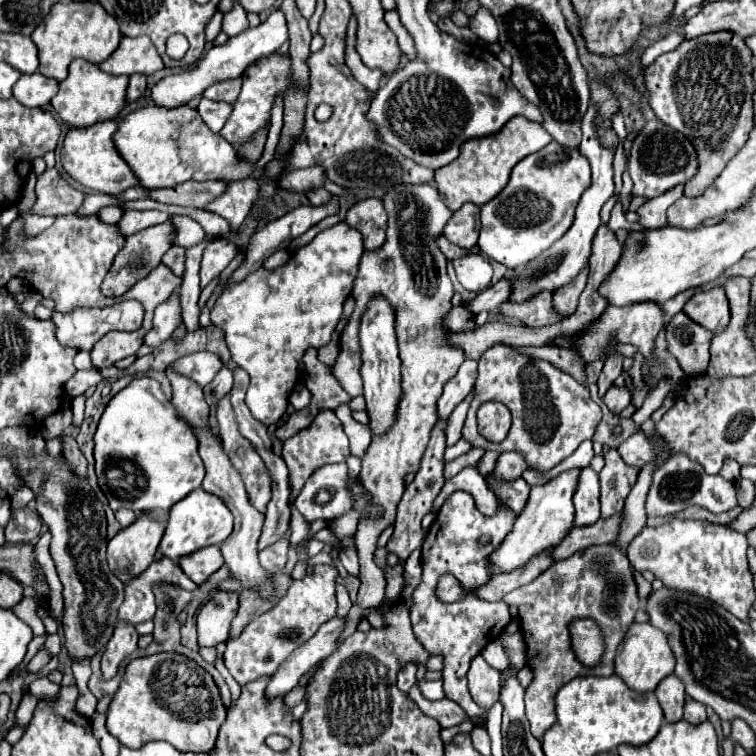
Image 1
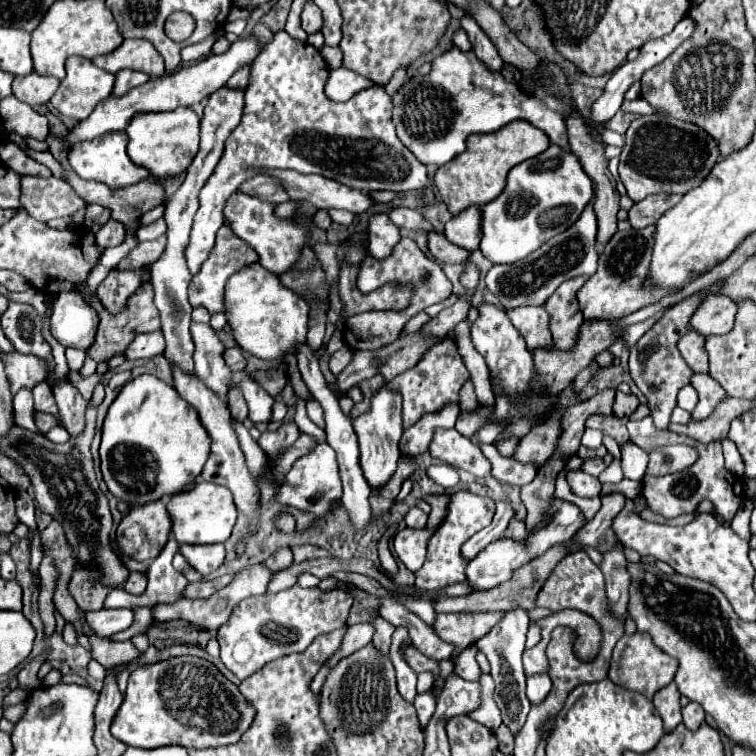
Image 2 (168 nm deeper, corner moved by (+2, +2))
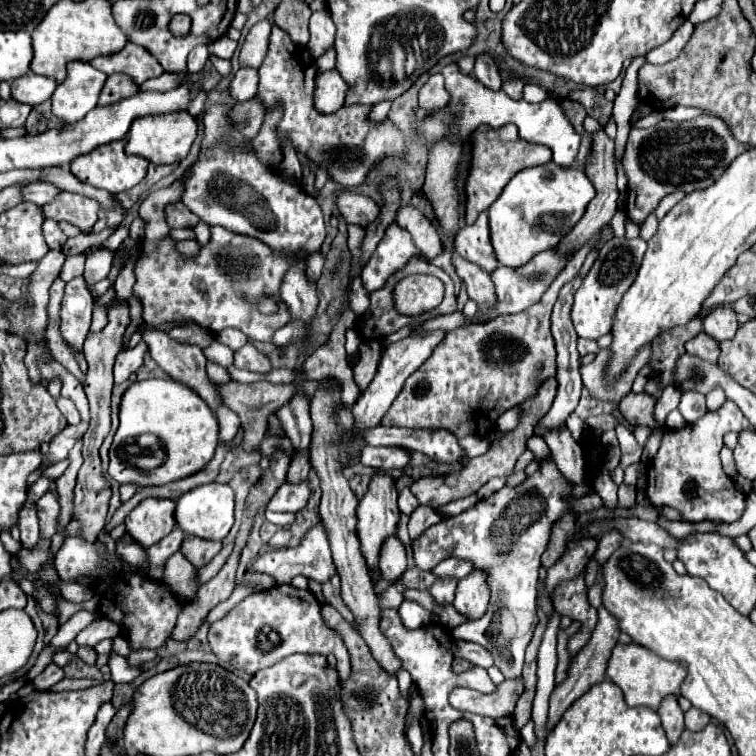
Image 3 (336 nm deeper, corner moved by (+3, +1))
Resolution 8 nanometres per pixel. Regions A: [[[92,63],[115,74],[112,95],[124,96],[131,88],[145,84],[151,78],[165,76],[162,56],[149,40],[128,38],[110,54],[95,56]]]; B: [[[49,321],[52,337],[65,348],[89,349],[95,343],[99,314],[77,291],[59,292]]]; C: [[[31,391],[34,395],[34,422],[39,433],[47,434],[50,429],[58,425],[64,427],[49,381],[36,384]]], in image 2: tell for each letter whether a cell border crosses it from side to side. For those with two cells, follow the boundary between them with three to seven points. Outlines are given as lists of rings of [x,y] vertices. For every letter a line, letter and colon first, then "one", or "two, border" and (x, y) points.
A: two, border (115, 74), (123, 68), (128, 68), (142, 71), (149, 78)
B: one
C: two, border (35, 411), (42, 410), (51, 413), (59, 424)

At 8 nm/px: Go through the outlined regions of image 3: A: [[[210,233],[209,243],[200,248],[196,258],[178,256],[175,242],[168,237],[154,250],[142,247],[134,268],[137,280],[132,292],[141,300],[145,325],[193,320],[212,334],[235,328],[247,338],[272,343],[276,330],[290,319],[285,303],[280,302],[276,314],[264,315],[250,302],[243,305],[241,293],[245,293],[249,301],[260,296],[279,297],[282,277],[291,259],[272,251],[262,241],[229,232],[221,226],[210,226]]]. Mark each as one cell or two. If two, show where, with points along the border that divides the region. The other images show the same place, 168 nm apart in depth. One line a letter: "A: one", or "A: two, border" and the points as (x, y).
A: one

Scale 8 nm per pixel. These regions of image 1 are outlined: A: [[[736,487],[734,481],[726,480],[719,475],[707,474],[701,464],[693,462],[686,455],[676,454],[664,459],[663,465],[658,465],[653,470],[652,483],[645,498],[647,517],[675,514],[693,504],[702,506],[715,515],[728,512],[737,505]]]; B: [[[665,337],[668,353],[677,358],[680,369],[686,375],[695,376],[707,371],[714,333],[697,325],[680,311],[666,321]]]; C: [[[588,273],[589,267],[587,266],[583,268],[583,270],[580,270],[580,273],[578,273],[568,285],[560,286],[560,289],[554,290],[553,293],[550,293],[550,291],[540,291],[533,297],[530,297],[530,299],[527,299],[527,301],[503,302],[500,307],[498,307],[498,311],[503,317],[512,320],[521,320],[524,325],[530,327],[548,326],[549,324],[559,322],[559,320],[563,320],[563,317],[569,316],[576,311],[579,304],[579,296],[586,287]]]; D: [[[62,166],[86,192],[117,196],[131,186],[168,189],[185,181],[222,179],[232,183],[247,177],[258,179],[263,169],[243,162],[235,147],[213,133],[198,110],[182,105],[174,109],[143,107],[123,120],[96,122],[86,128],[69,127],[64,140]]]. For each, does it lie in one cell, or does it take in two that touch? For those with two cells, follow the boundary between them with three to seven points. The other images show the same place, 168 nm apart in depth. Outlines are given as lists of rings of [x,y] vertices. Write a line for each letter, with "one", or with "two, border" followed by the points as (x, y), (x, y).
A: one
B: one
C: two, border (551, 293), (551, 309), (562, 317)
D: two, border (118, 121), (117, 127), (111, 135), (111, 140), (115, 150), (129, 167), (139, 184)

